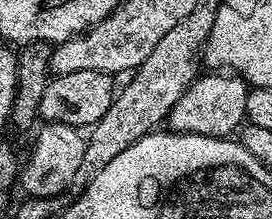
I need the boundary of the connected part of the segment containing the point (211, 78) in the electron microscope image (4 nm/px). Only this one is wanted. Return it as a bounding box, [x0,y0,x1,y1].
[169,73,250,139]

